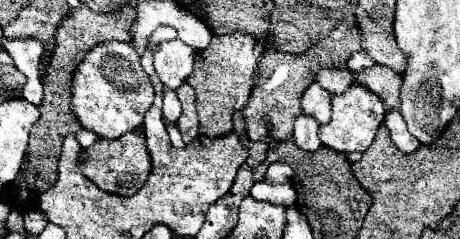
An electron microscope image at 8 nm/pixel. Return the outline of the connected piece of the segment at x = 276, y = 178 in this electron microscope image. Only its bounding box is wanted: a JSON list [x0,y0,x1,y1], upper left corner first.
[264,162,294,184]

